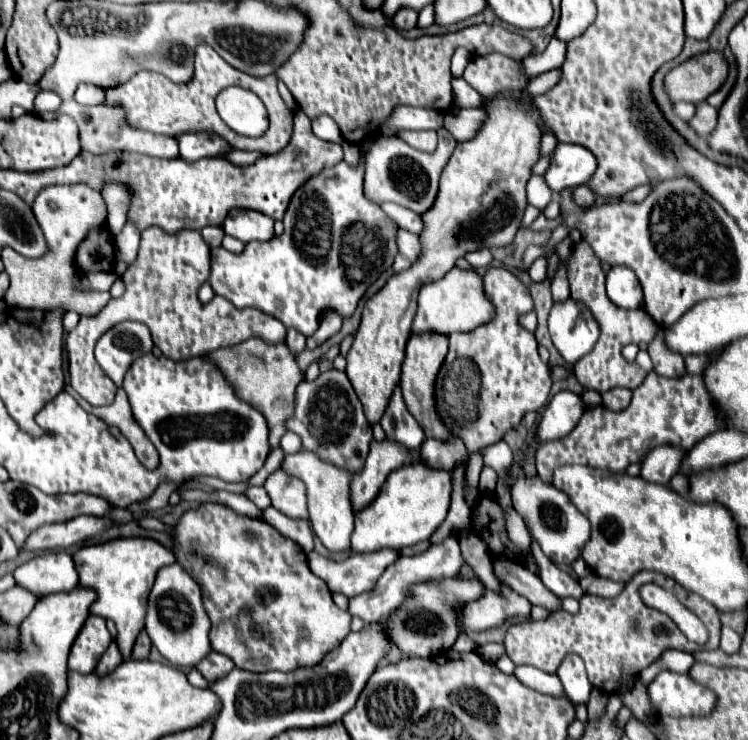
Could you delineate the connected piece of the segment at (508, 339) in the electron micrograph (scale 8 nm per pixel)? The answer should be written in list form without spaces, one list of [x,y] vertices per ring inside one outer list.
[[[492,266],[483,277],[484,291],[496,306],[496,320],[474,328],[470,332],[454,332],[449,335],[449,349],[445,359],[448,364],[460,354],[476,358],[482,372],[480,386],[480,418],[454,428],[454,433],[463,441],[469,453],[486,448],[504,438],[506,432],[518,428],[526,412],[538,412],[550,396],[548,364],[538,356],[538,344],[532,332],[520,326],[520,316],[534,310],[532,296],[522,280],[504,266]]]

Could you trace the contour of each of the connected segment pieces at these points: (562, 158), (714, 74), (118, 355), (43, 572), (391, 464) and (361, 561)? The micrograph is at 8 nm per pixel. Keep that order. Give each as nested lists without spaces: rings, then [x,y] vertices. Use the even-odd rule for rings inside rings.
[[[558,144],[552,164],[544,174],[552,192],[588,184],[598,168],[596,156],[580,144]]]
[[[720,52],[698,54],[672,68],[664,78],[664,88],[674,104],[698,104],[722,86],[726,72],[728,68]]]
[[[122,322],[112,326],[96,344],[96,362],[100,368],[114,380],[116,386],[122,386],[122,378],[128,366],[148,354],[154,348],[148,326]]]
[[[48,552],[32,558],[30,562],[14,570],[14,580],[24,590],[42,598],[46,594],[74,590],[78,584],[78,572],[72,556],[66,552]]]
[[[388,438],[382,442],[372,440],[366,466],[360,474],[354,476],[350,484],[354,512],[362,510],[376,498],[380,486],[386,482],[386,476],[392,470],[412,464],[416,460],[418,460],[418,450],[410,450],[404,444],[388,440]]]
[[[314,550],[308,552],[308,566],[320,576],[332,592],[354,598],[376,586],[378,576],[398,558],[396,550],[380,550],[378,554],[352,554],[342,562],[328,560]]]

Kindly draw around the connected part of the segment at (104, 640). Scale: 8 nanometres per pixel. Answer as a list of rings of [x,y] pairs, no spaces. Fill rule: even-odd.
[[[88,616],[84,622],[68,658],[68,670],[80,674],[92,674],[100,656],[110,646],[112,636],[108,634],[106,620],[102,616]]]

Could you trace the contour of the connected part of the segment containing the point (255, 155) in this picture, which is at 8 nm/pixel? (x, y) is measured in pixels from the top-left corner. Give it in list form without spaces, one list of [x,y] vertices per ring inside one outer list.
[[[228,150],[228,154],[222,154],[224,160],[232,162],[232,164],[238,164],[238,166],[252,164],[252,162],[256,162],[260,156],[262,156],[260,152],[242,152],[242,150]]]

